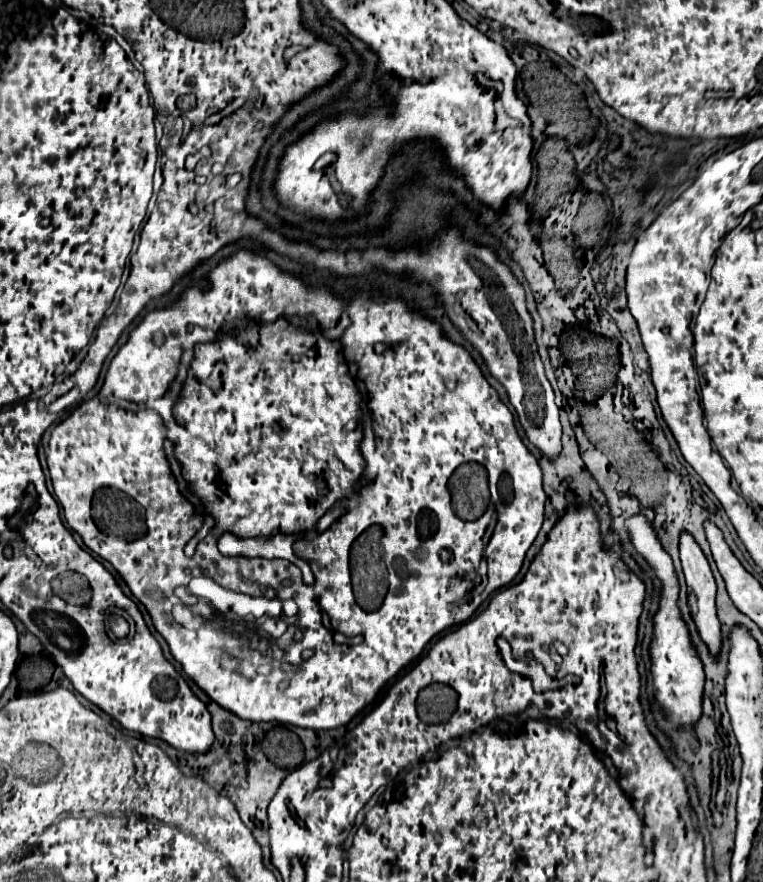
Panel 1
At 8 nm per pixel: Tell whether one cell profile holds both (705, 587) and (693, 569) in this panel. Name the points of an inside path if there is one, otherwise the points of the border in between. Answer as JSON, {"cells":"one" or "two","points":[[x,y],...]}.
{"cells":"one","points":[[699,578]]}

